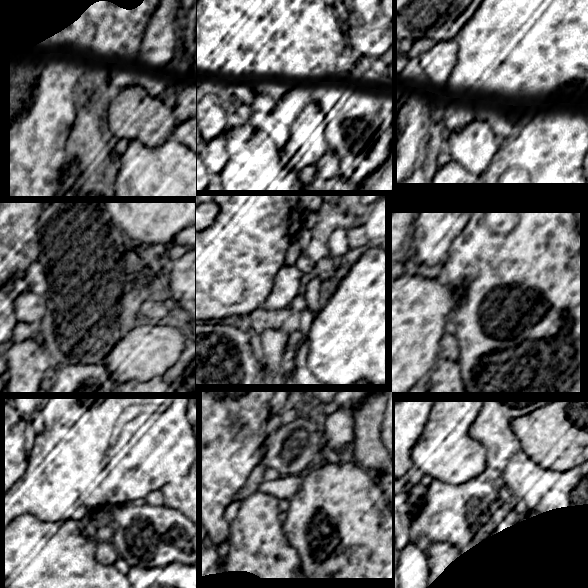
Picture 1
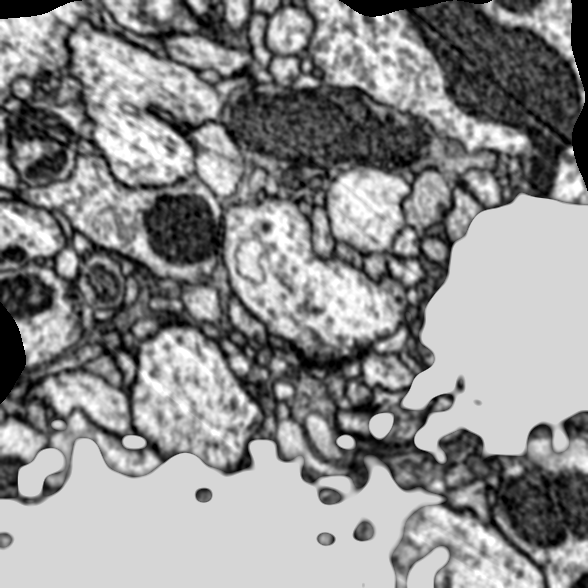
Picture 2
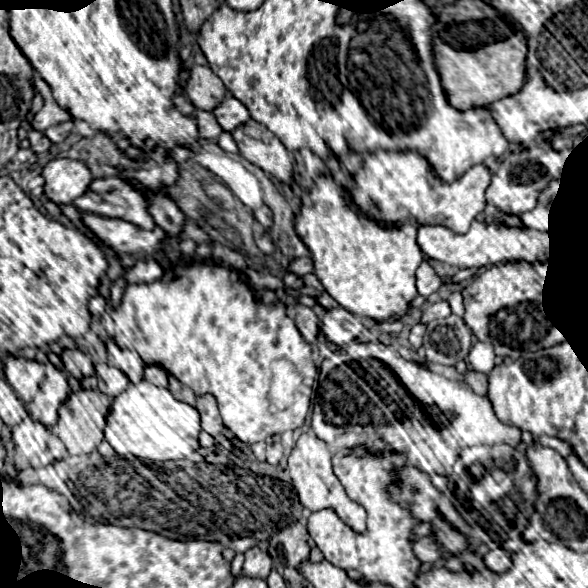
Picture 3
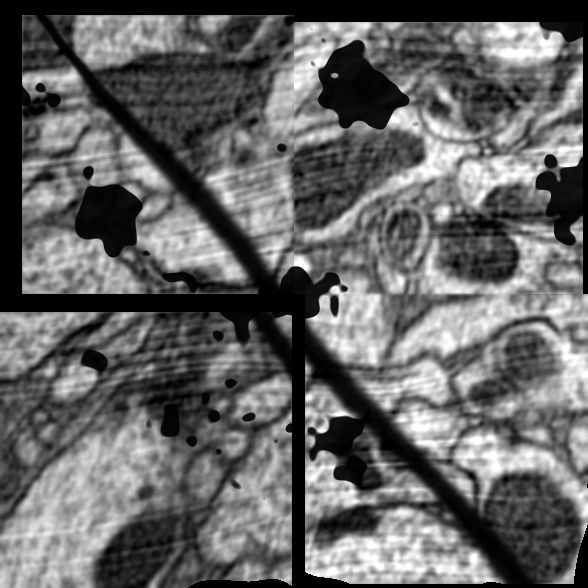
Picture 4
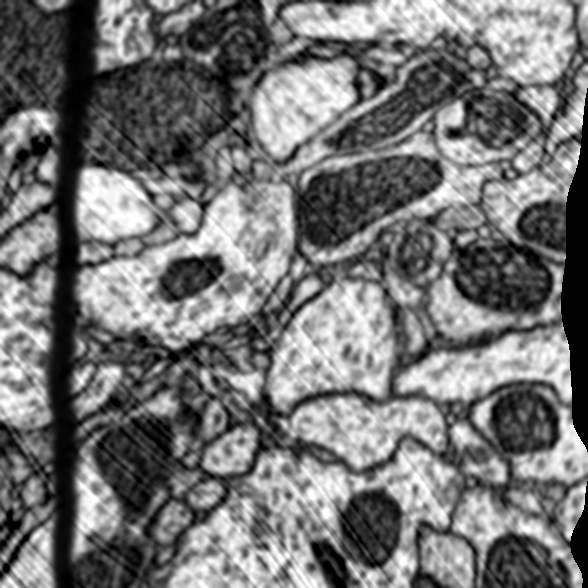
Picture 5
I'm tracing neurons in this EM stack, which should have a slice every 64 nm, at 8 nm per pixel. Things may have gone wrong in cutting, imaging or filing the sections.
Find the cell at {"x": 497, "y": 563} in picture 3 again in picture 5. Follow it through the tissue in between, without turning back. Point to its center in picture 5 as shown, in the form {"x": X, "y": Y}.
{"x": 476, "y": 57}

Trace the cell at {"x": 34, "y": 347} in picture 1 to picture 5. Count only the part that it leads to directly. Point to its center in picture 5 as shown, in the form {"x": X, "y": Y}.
{"x": 530, "y": 30}

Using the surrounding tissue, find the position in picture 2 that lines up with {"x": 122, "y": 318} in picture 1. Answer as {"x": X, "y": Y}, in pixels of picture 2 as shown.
{"x": 256, "y": 155}

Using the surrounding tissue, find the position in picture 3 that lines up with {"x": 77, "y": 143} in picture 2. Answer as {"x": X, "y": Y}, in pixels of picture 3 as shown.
{"x": 444, "y": 486}

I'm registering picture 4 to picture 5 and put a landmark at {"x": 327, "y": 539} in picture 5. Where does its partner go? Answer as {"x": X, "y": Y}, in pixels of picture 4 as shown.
{"x": 365, "y": 449}

